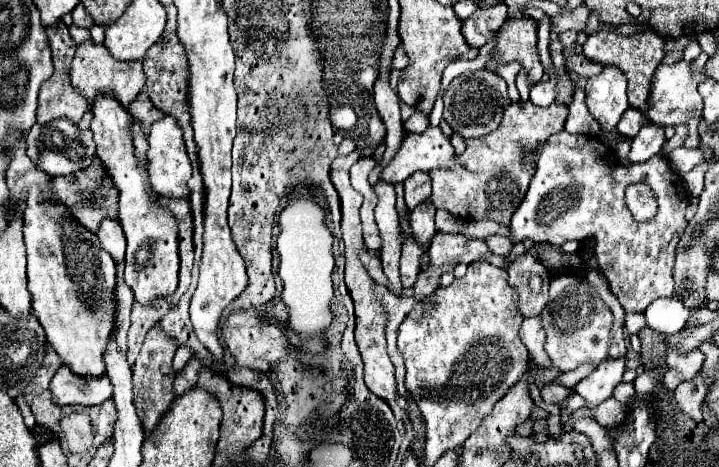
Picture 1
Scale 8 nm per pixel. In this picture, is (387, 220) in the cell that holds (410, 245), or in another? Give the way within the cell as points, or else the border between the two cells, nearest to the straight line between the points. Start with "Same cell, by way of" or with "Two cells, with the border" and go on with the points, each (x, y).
Two cells, with the border (404, 239), (400, 257), (399, 270), (402, 285), (405, 288)

